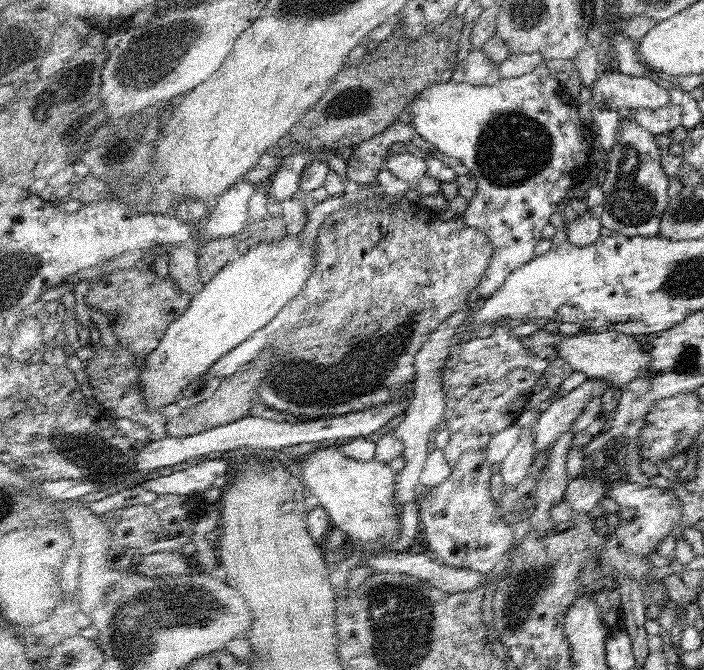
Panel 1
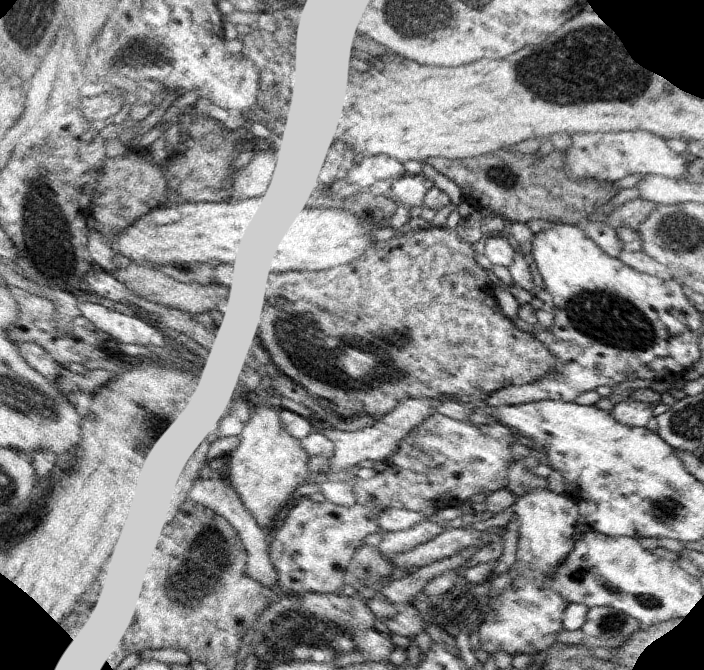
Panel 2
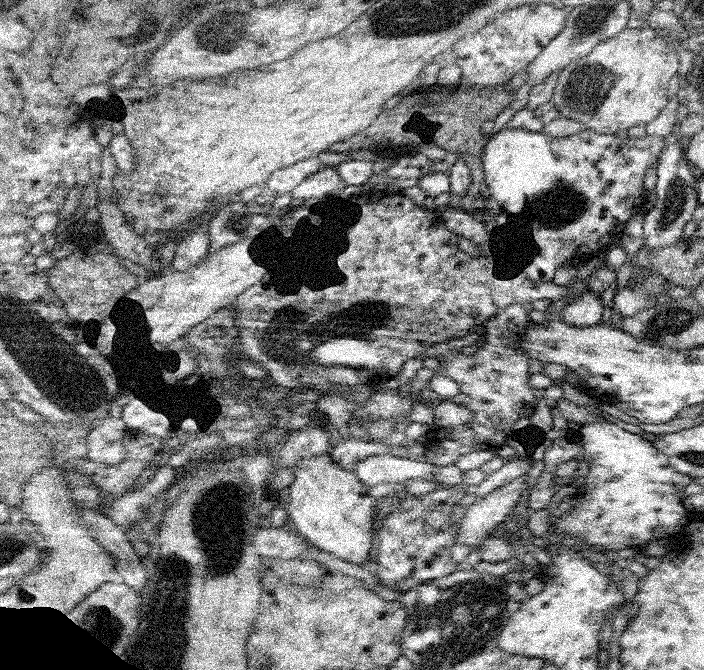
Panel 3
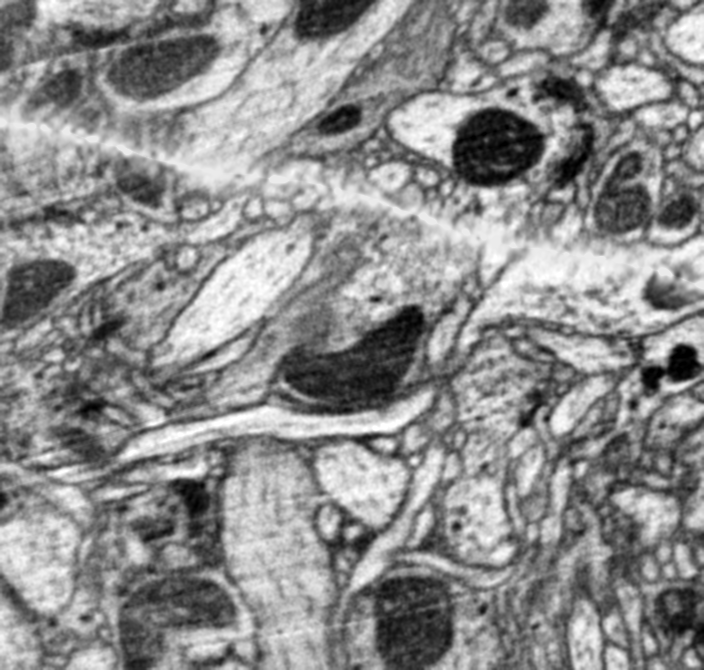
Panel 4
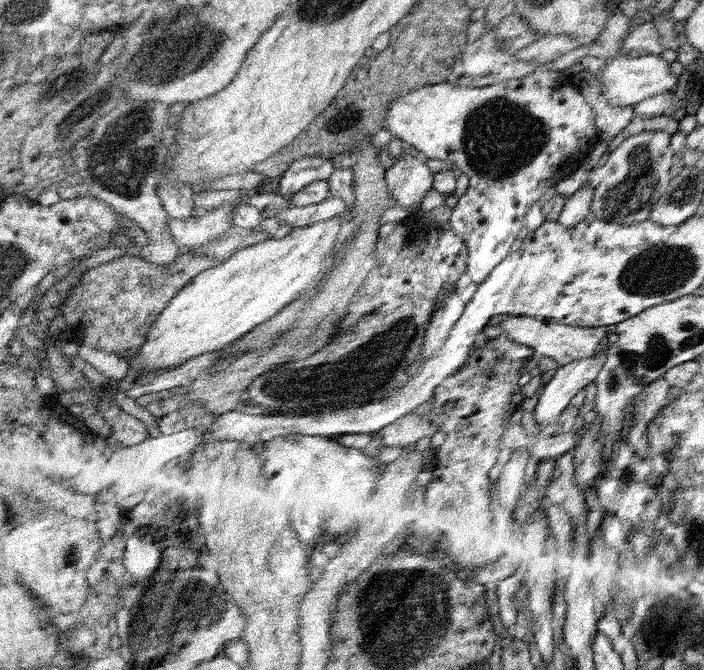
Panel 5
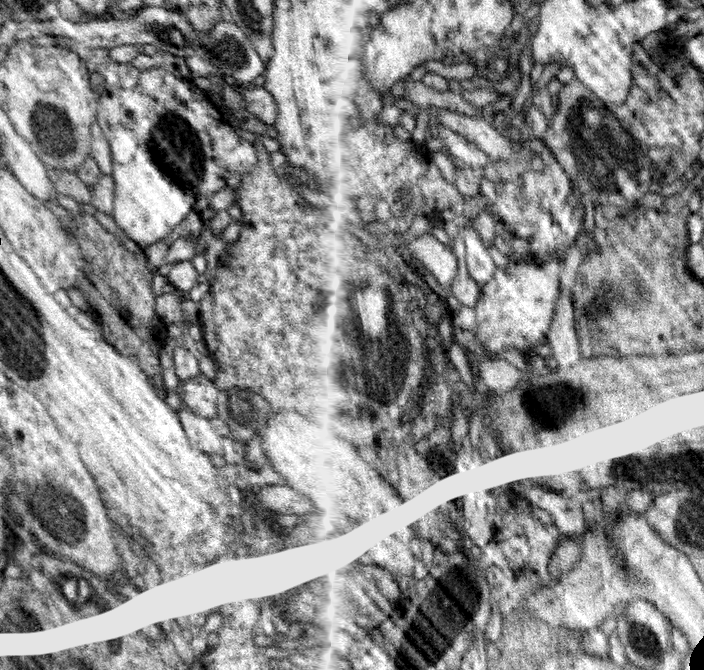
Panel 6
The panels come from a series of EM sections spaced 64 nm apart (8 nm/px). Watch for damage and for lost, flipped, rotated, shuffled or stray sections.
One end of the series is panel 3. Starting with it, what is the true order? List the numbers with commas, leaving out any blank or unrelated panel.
3, 6, 2, 1, 4, 5

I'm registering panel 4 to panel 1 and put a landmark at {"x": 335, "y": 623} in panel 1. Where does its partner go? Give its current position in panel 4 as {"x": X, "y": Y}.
{"x": 339, "y": 619}

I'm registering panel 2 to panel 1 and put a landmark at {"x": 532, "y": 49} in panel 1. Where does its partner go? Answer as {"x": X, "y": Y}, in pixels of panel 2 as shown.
{"x": 674, "y": 265}

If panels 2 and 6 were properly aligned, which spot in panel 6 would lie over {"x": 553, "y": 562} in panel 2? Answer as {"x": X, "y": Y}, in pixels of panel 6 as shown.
{"x": 409, "y": 20}

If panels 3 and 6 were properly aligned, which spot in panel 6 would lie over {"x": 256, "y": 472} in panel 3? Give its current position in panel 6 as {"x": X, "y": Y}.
{"x": 508, "y": 378}

